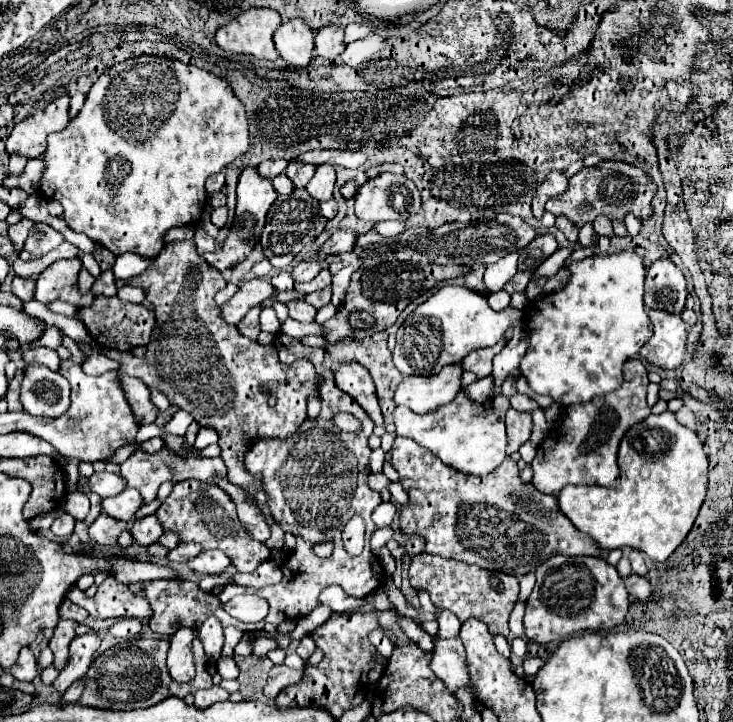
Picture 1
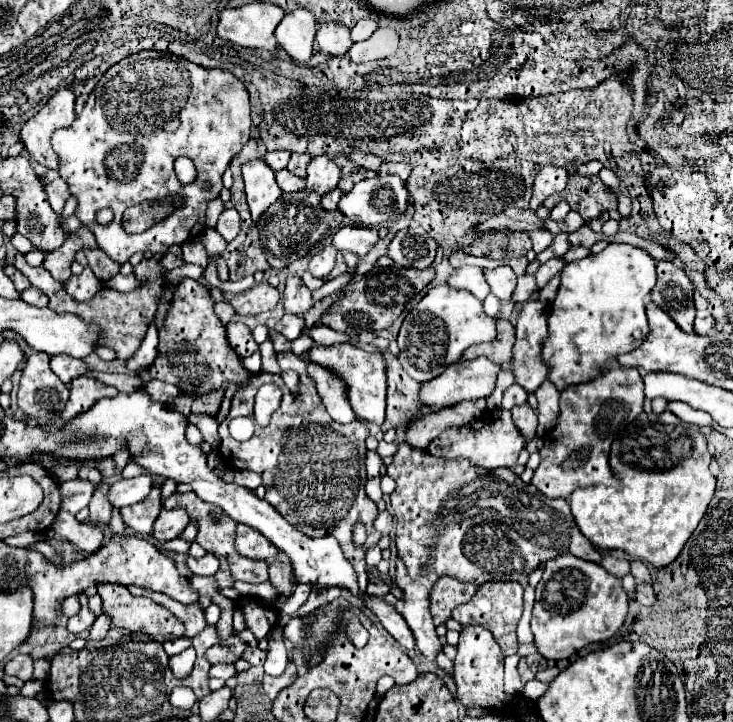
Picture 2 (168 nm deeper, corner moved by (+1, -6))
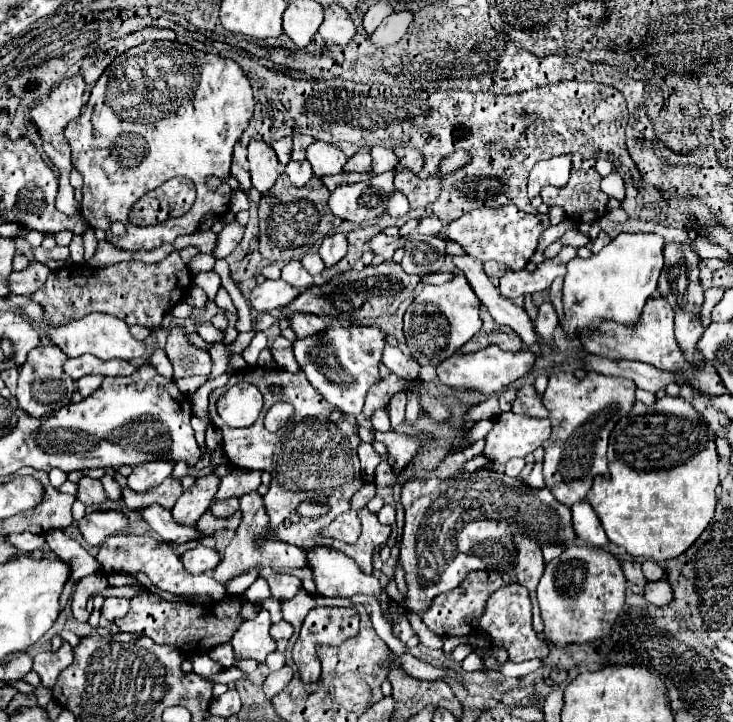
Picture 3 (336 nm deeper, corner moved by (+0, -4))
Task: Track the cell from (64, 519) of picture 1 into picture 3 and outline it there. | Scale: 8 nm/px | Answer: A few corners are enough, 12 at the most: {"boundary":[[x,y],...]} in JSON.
{"boundary":[[121,509],[91,511],[79,521],[87,543],[123,533],[129,519]]}

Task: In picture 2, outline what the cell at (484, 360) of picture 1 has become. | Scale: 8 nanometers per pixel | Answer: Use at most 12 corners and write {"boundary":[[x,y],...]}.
{"boundary":[[498,317],[498,337],[492,343],[472,345],[464,359],[486,355],[504,365],[512,357],[514,327]]}

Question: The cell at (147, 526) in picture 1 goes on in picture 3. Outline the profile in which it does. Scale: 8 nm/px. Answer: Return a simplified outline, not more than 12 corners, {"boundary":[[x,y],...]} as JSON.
{"boundary":[[197,477],[171,509],[185,525],[209,509],[221,477]]}

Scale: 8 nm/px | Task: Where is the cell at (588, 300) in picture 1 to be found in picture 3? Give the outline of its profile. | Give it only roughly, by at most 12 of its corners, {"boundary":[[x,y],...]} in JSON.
{"boundary":[[619,233],[567,263],[565,333],[637,323],[665,239]]}

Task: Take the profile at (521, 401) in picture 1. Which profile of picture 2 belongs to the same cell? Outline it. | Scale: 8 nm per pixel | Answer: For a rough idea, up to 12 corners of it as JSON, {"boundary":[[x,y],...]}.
{"boundary":[[520,385],[504,391],[502,409],[524,405],[528,393]]}

